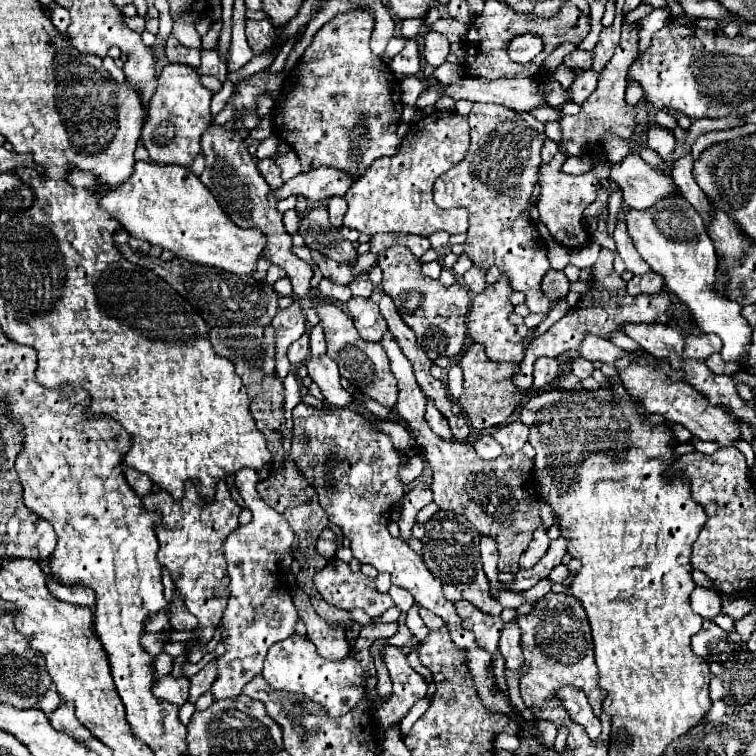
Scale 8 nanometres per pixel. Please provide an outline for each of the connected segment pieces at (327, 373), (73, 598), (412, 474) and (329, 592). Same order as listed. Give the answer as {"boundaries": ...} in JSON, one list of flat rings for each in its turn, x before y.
{"boundaries":[[[328,356,308,358,306,368,308,368,308,376,320,386,320,390,330,406,336,406,336,408,352,406,352,394,340,386,338,366]],[[52,578,48,580,48,590,54,598,68,602,68,604,80,604,80,606,88,606,90,610,94,610,94,602,96,602,96,594,90,588,64,588,60,586,60,582,54,582]],[[416,452,414,456,410,457,406,468,399,471,398,477,403,484,408,485,422,474,424,469,425,457,422,452]],[[338,558,328,560,328,564,314,574,314,586,316,586,316,590,322,594,322,598,328,604,338,606,338,608,346,608,346,610,360,608,360,610,364,610,372,618,382,616,388,608,394,606,390,594,384,594,384,592,376,590,374,578,368,578,362,572,352,572,350,566,346,562,342,562,342,560,338,560]]]}

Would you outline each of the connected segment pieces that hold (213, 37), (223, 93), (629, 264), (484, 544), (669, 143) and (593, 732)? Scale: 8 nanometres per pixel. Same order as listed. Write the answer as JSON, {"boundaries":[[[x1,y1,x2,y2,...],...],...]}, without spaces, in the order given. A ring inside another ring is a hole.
{"boundaries":[[[222,21,214,22,214,26,202,36,202,50,214,50,216,48,220,28,222,28]],[[226,78,226,82,222,84,222,90,212,96,210,110,212,110,214,116,216,116,218,112,222,112,222,108,228,104,228,100,230,100,230,96,232,96,232,90,234,90,234,88,232,88,232,82,230,82,230,78]],[[618,222,616,224,616,230,614,230,612,238,616,242,616,248,618,248,620,258,626,264,626,270,630,270,634,276,642,276,642,274,648,274,650,272,650,266,638,254,632,238,628,238,628,230,626,230,626,224,624,222]],[[492,538,480,540,480,556,482,556,482,566,484,566,484,572,490,580,490,584,496,584,496,580,498,580,498,568,496,568,498,548,496,548,496,542]],[[650,126,650,134,646,134,646,144,648,144,648,148,656,150,662,156,662,160,664,160,662,172,670,174,672,166,670,166,668,160,672,156,674,144,676,144,676,138,672,136,672,132,666,130,666,128,660,128,660,126]],[[562,688,558,690,558,698,562,698,566,710,570,712,570,716,574,718,574,722,582,724,586,728,586,732,590,734,590,738,598,738,600,734,600,722,598,718,594,716,588,700,586,700,586,694,578,688]]]}

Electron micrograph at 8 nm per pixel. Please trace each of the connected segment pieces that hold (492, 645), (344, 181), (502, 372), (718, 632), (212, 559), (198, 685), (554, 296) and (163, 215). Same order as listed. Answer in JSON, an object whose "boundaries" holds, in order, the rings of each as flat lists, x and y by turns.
{"boundaries":[[[466,600,454,602,458,616,462,618,462,626,470,628,476,634,476,640,484,650,488,650,494,658,498,654,498,640,504,626,500,616,492,616,478,610,474,604]],[[322,166,310,172,300,172,298,176,290,178,272,192,278,200,288,196,304,196,310,204,320,204,328,202,334,196,344,196,346,190,352,186,352,182,354,180,348,174]],[[472,344,466,350,466,354,460,360,460,366,464,372,464,392,458,398,458,404,468,414,470,424,476,430,506,424,508,416,514,412,514,408,522,400,522,396,520,396,522,390,514,390,514,384,510,382,510,374,514,374,514,370,518,366,516,364,498,364,498,362,488,360,488,356,484,354,484,348,480,344]],[[706,620,702,630,692,638,692,652,708,662,718,662,726,668,740,660,738,644,730,642,728,634,710,620]],[[186,482,186,494,182,500,172,500,170,494,158,492,144,498,146,506,152,510,160,510,166,518,158,526,158,562,168,568,174,588,184,598,186,608,198,618,198,626,192,630,194,640,184,642,186,654,192,654,196,648,204,648,214,632,216,624,222,618,222,610,226,610,226,602,230,598,228,582,226,582,226,560,222,558,222,542,230,530,238,528,240,506,232,500,226,482,218,482,216,496,210,504,204,504,198,496,194,484]],[[208,662,198,674,194,674,190,678,190,698,188,698,188,702,194,704,206,690,210,690,210,682,214,682,214,672,216,672,214,662]],[[550,268,550,270,546,272,544,280,542,280,542,292,544,292,544,296,546,296,552,304,556,304,560,298,566,298,568,290,570,290,570,280,566,278,566,274,564,274,562,270]],[[136,162,134,174,118,190,108,192,100,206,122,224,134,238,158,244,176,258,192,264,212,266,238,276,252,276,266,246,266,236,258,228,240,228,218,206,200,178,184,172,184,166,154,166]]]}

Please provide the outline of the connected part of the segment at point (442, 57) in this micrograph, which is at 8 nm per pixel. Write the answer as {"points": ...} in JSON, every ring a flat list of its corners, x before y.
{"points":[[428,32,426,40,424,40,424,58,428,64,432,64,434,68,442,66,446,62,446,56,450,52,450,42,446,40,446,36,438,34,438,32]]}

